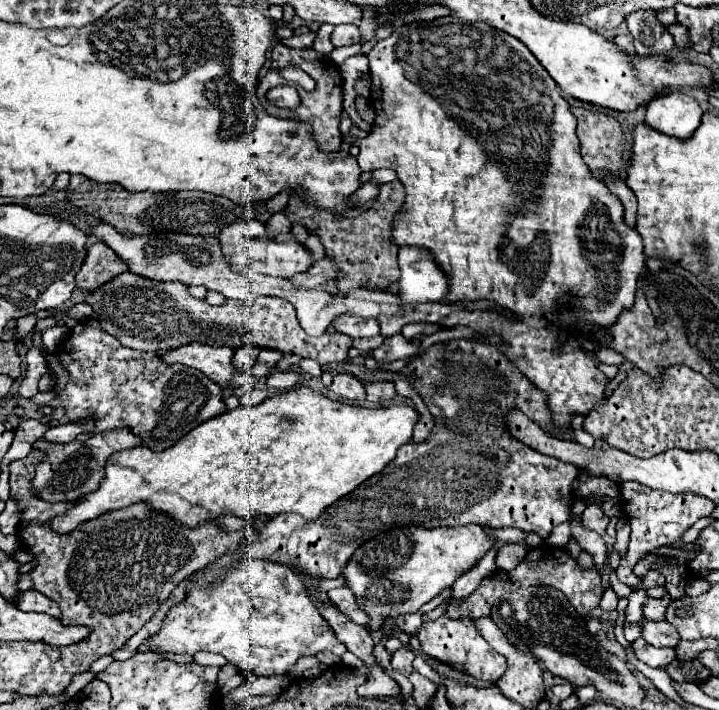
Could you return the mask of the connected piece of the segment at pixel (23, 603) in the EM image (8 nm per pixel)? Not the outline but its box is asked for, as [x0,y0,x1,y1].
[14,590,60,618]

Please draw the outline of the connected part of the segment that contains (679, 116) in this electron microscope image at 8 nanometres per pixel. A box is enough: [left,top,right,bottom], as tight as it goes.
[644,92,702,140]

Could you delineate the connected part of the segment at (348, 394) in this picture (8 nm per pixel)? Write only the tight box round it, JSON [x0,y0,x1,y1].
[330,374,366,402]

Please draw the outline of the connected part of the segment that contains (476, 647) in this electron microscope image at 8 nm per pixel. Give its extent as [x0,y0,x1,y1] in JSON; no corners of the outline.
[418,618,506,684]

